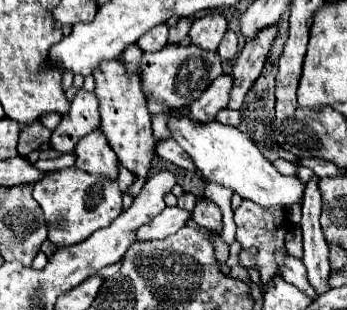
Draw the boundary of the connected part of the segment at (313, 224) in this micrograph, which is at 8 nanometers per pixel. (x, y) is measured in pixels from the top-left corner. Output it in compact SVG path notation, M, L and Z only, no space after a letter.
M313 177L309 185L305 187L303 195L303 217L301 217L301 229L303 229L303 263L307 267L311 285L319 291L327 291L327 275L331 271L329 267L329 247L323 239L323 231L319 225L321 215L321 193L317 187L317 179Z

